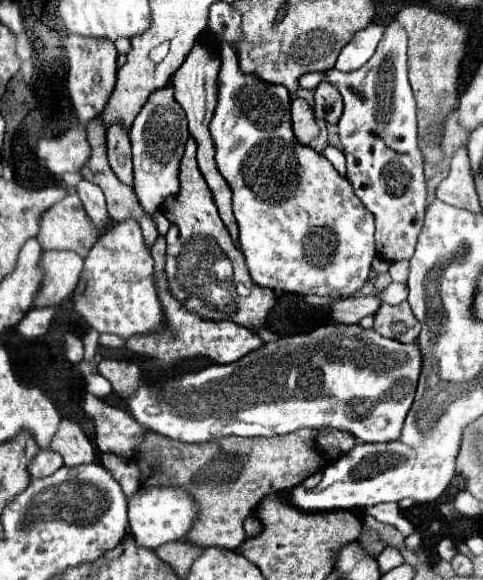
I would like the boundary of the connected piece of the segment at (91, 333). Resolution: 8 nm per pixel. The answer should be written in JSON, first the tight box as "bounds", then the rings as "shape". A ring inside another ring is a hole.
{"bounds":[83,328,99,360],"shape":[[[87,328],[85,334],[83,334],[83,348],[85,348],[85,360],[91,360],[95,356],[95,346],[97,346],[97,340],[99,340],[99,332],[93,330],[93,328]]]}

